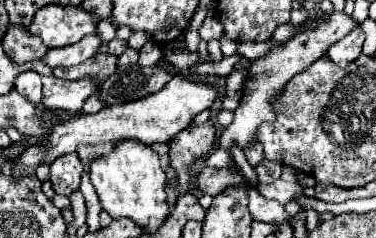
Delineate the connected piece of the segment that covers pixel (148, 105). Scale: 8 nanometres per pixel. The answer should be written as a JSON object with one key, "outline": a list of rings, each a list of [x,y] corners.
{"outline":[[[176,75],[176,77],[172,77],[172,81],[168,81],[168,85],[160,93],[142,97],[140,101],[104,107],[102,111],[98,111],[94,115],[84,115],[84,117],[78,117],[76,121],[68,121],[68,125],[56,125],[56,129],[52,129],[52,137],[46,137],[48,139],[46,151],[42,147],[30,147],[16,159],[16,163],[18,163],[18,167],[38,167],[42,163],[52,163],[62,153],[76,151],[78,145],[118,143],[124,139],[136,139],[146,145],[160,143],[160,141],[164,141],[164,143],[172,141],[176,137],[176,133],[186,129],[198,113],[202,113],[204,109],[208,109],[214,103],[216,95],[218,95],[216,85],[198,83],[198,81],[184,79],[182,75]]]}

